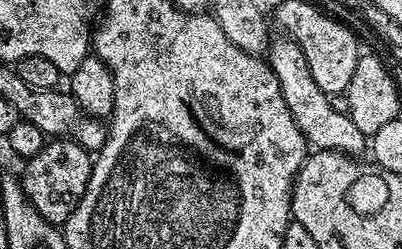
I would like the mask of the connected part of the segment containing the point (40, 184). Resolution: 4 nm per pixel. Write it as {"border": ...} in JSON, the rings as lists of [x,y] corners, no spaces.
{"border":[[[59,137],[54,141],[44,142],[41,153],[26,160],[27,167],[21,174],[21,182],[25,197],[45,217],[45,221],[56,225],[62,225],[77,209],[85,189],[89,185],[91,165],[93,162],[92,152],[87,151],[81,144],[67,137]]]}

